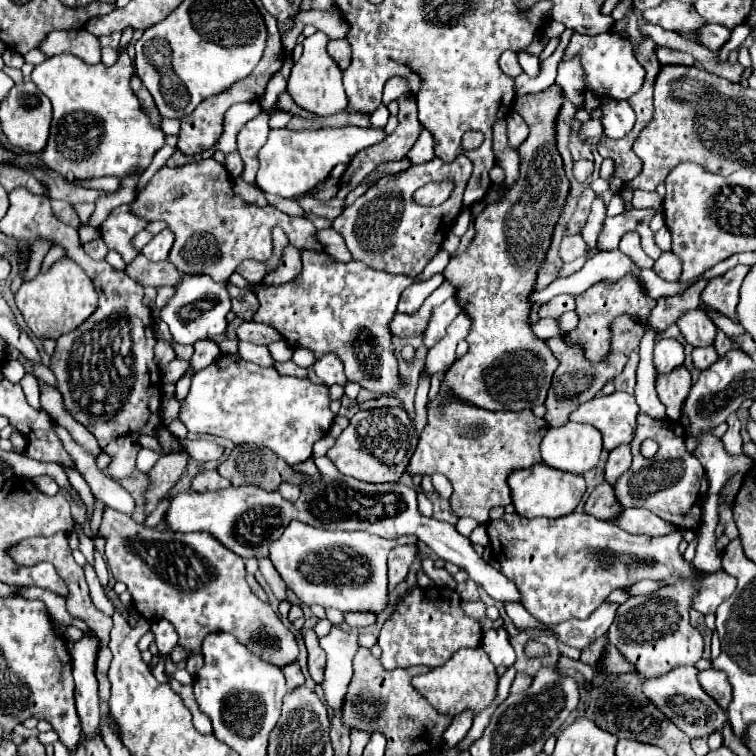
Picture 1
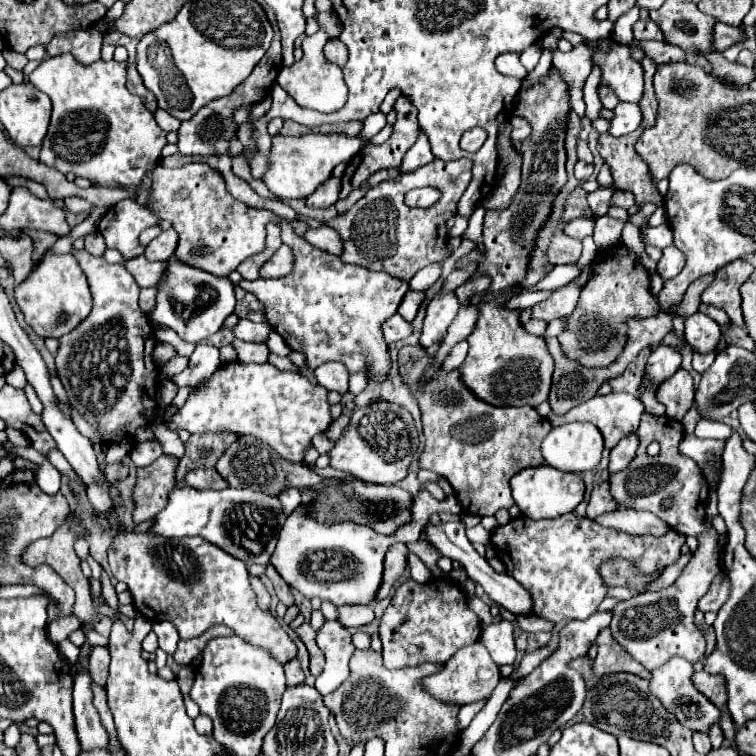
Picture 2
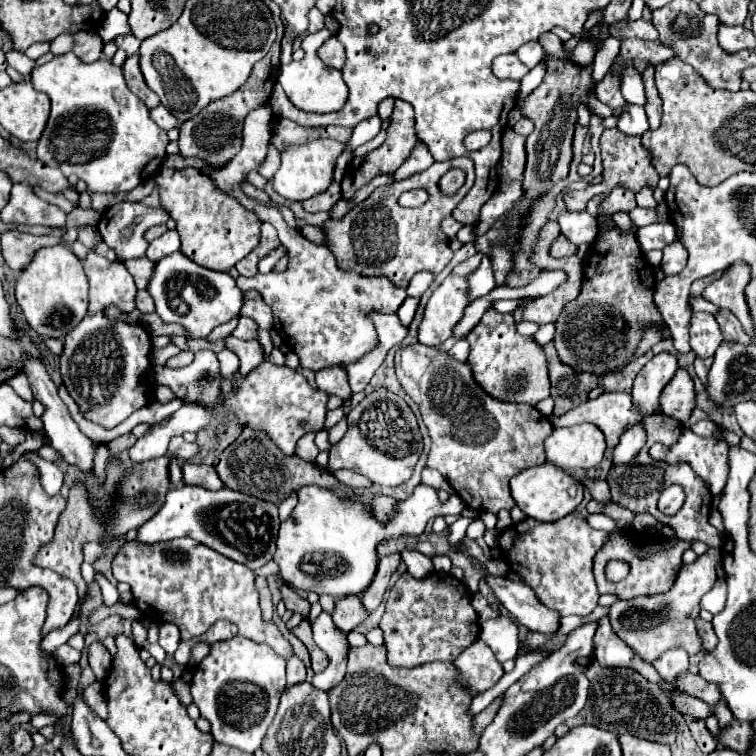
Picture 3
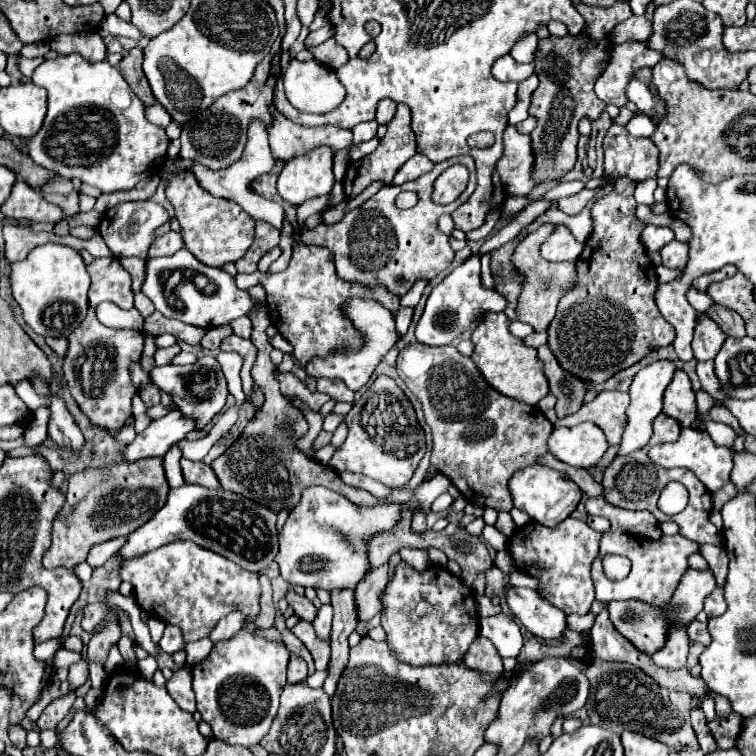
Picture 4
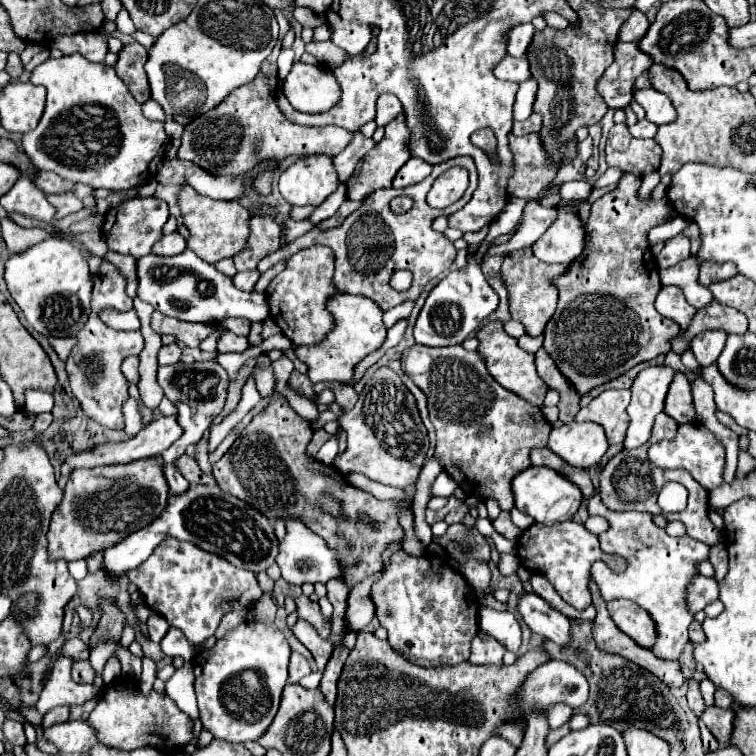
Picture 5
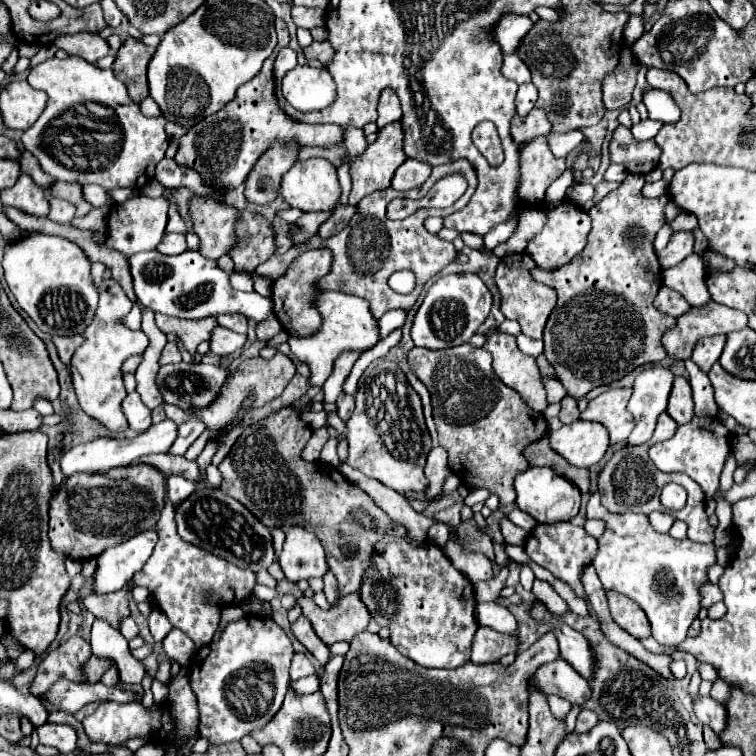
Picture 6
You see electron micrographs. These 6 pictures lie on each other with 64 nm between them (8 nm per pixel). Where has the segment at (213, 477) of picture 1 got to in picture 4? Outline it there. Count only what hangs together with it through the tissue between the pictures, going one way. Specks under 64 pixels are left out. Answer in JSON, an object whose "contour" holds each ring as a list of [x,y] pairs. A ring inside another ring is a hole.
{"contour":[[[182,458],[180,466],[182,466],[182,474],[184,474],[186,484],[200,484],[200,486],[206,486],[206,488],[220,488],[218,478],[208,464],[192,462],[192,460]]]}

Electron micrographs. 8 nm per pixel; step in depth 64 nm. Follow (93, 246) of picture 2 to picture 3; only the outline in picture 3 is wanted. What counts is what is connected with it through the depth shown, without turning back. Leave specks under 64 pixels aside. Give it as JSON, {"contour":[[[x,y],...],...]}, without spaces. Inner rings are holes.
{"contour":[[[84,226],[82,230],[78,230],[78,240],[86,248],[92,248],[96,242],[100,242],[100,234],[96,232],[96,226]]]}

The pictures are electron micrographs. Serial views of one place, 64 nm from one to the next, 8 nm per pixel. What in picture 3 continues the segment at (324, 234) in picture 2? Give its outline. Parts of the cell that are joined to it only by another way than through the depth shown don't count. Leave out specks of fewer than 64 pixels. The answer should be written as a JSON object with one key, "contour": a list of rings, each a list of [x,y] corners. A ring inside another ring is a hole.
{"contour":[[[304,224],[304,226],[300,228],[300,232],[302,232],[308,240],[312,240],[312,242],[316,242],[316,244],[326,244],[326,240],[324,240],[324,232],[320,232],[316,226]]]}

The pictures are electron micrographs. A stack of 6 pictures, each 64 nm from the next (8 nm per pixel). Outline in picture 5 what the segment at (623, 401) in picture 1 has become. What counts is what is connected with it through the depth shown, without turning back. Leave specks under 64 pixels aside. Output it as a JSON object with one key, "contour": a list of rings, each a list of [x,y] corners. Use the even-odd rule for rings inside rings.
{"contour":[[[604,390],[578,412],[576,422],[596,422],[604,426],[610,444],[622,444],[628,430],[628,402],[630,390]]]}

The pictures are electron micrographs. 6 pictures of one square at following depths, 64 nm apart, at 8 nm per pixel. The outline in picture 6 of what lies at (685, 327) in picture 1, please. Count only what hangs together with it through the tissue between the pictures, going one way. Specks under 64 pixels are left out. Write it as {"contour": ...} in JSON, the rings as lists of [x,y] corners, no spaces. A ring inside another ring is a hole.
{"contour":[[[708,336],[700,340],[692,352],[692,360],[700,366],[702,372],[710,372],[712,364],[720,358],[726,336]]]}

